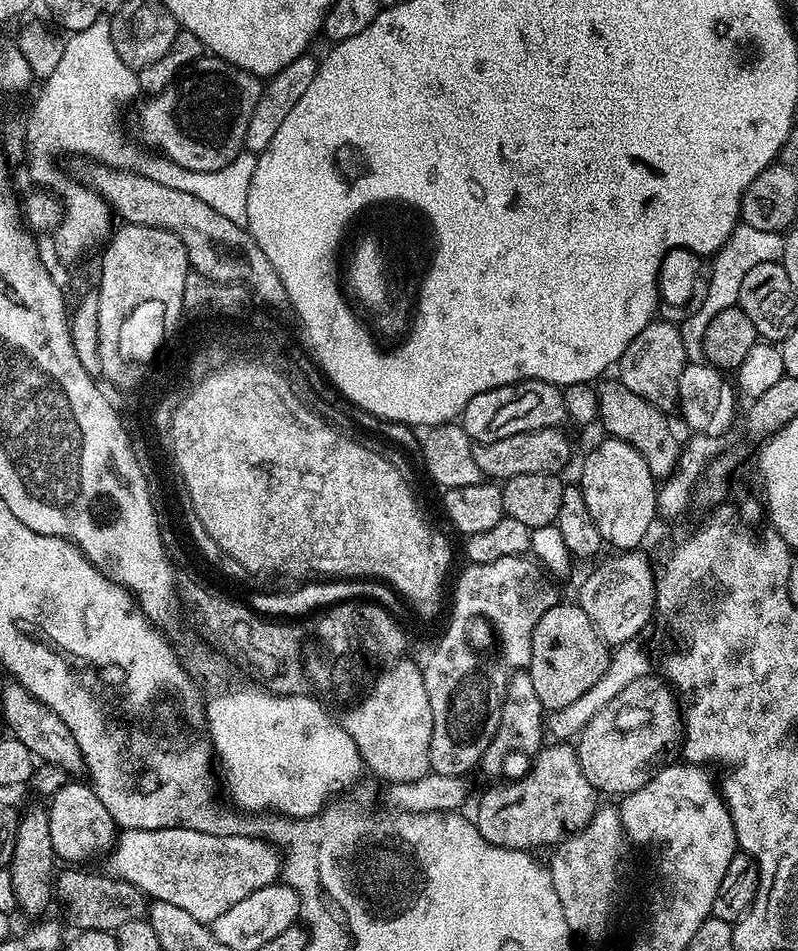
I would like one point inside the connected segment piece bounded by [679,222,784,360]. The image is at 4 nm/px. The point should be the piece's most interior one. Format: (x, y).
(747, 247)

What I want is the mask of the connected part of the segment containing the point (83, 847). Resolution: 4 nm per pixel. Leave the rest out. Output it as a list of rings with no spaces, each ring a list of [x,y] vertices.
[[[70,782],[50,798],[47,805],[50,818],[50,842],[54,842],[57,857],[64,862],[88,862],[91,856],[109,851],[118,839],[118,825],[110,818],[110,810],[102,806],[95,788],[87,783]]]

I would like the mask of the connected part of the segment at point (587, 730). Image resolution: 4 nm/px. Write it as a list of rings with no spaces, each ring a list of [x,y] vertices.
[[[656,674],[640,676],[638,682],[630,682],[626,690],[610,698],[590,722],[580,732],[578,739],[575,741],[576,757],[578,766],[582,766],[582,774],[586,774],[586,782],[594,786],[597,793],[615,798],[623,798],[630,795],[634,790],[642,790],[646,782],[655,778],[656,773],[669,763],[672,756],[681,751],[682,748],[682,708],[676,705],[676,696],[671,692],[673,689],[667,683],[656,677]]]

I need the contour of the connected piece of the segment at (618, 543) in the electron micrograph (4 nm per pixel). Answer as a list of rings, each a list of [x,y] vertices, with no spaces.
[[[604,438],[604,441],[584,460],[578,487],[586,498],[586,507],[598,534],[602,534],[605,545],[613,544],[616,550],[636,550],[648,536],[652,523],[657,523],[656,493],[658,480],[650,474],[646,458],[621,440]]]

